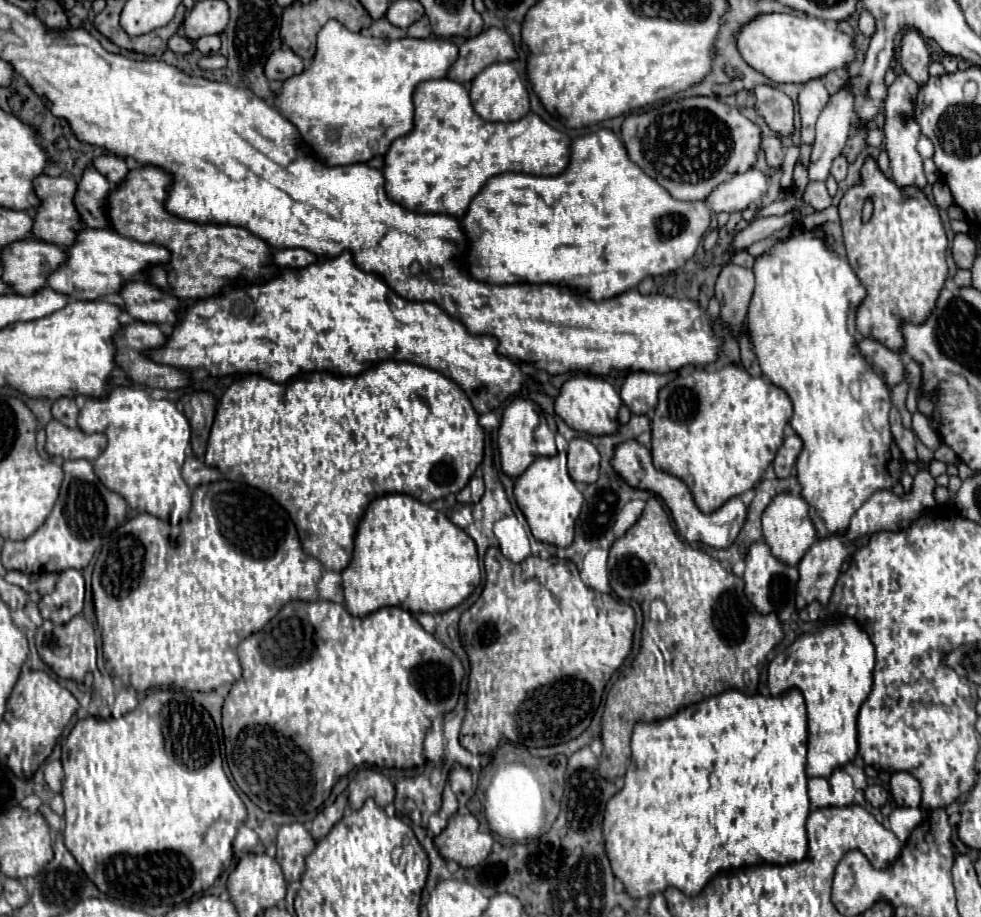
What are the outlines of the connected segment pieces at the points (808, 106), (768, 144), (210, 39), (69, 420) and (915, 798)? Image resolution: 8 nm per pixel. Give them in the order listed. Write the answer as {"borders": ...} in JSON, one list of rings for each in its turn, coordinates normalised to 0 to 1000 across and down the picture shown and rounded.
{"borders":[[[[828,87],[824,92],[818,92],[813,116],[818,126],[818,157],[830,155],[830,135],[834,131],[834,124],[844,113],[846,103],[842,100],[838,87]]],[[[793,148],[779,150],[779,153],[777,153],[777,164],[781,166],[781,174],[783,174],[785,181],[789,181],[789,183],[795,183],[795,181],[797,181],[799,159],[797,159],[797,155],[795,155]]],[[[206,39],[206,41],[202,41],[198,48],[200,48],[200,52],[202,52],[206,59],[210,59],[210,61],[222,59],[222,55],[224,55],[224,39]]],[[[59,434],[53,441],[53,454],[57,458],[61,458],[65,465],[69,467],[77,467],[77,458],[80,458],[80,443],[75,438],[75,434]]],[[[913,842],[907,848],[907,864],[913,872],[915,879],[928,879],[928,881],[936,881],[938,879],[938,853],[926,844],[926,842]]]]}

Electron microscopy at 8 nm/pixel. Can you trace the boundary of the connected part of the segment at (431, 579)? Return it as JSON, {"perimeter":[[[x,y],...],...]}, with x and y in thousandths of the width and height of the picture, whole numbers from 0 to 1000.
{"perimeter":[[[393,539],[375,552],[365,574],[359,611],[349,624],[353,665],[359,672],[375,672],[391,661],[436,670],[457,667],[487,637],[483,589],[451,558],[414,539]]]}

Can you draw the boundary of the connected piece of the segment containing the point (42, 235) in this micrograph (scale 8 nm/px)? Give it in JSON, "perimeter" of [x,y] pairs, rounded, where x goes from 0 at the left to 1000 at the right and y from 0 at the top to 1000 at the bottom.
{"perimeter":[[[39,192],[35,196],[35,205],[37,205],[37,212],[41,214],[43,222],[41,227],[37,229],[37,236],[35,236],[35,257],[45,262],[45,264],[53,264],[53,266],[59,266],[59,268],[65,268],[65,270],[71,270],[75,264],[77,264],[77,257],[80,253],[86,249],[82,236],[80,236],[80,229],[75,225],[75,212],[77,212],[77,196],[75,194],[67,194],[67,192],[59,192],[59,194],[53,194],[53,192]]]}

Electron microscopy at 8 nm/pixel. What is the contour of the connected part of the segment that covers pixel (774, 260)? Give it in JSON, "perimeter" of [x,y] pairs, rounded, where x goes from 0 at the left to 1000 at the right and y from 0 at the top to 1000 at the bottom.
{"perimeter":[[[830,251],[807,255],[803,262],[793,262],[769,288],[771,316],[762,338],[762,362],[773,388],[775,401],[783,414],[797,423],[809,443],[805,458],[809,471],[818,478],[820,491],[811,504],[811,519],[818,532],[818,543],[826,552],[826,565],[832,576],[832,587],[860,582],[869,561],[895,534],[909,534],[924,515],[924,502],[907,471],[907,430],[905,421],[875,382],[875,369],[866,366],[864,345],[883,327],[883,314],[869,297],[864,284],[854,275],[846,275],[832,260]]]}

